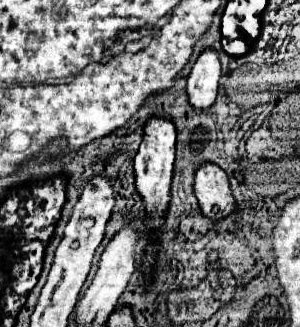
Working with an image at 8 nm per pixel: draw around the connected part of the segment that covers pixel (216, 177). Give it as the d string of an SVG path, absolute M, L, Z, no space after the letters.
M202 162L198 166L194 174L194 194L200 210L212 220L228 216L236 206L226 172L212 162Z

